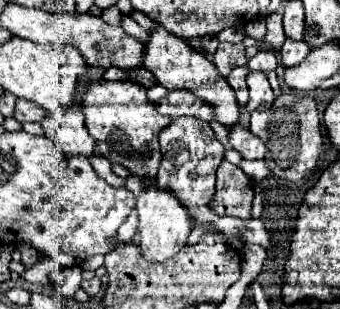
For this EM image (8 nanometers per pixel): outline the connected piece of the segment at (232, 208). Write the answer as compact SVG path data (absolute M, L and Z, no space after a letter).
M223 159L223 163L217 169L217 191L213 197L213 209L217 209L219 215L233 215L239 219L251 219L251 201L253 201L253 181L229 161Z

